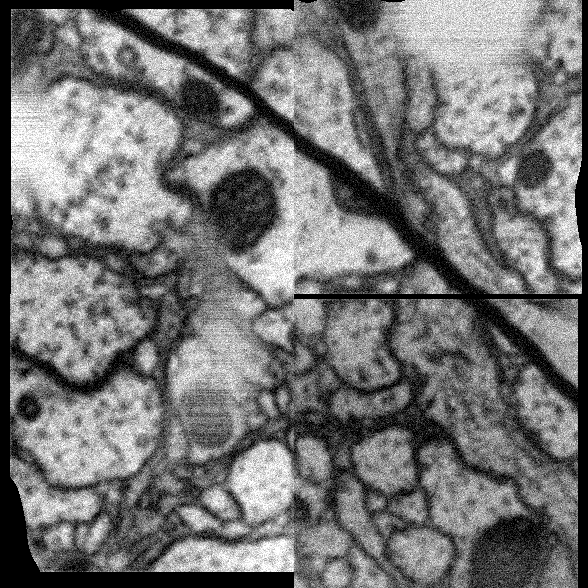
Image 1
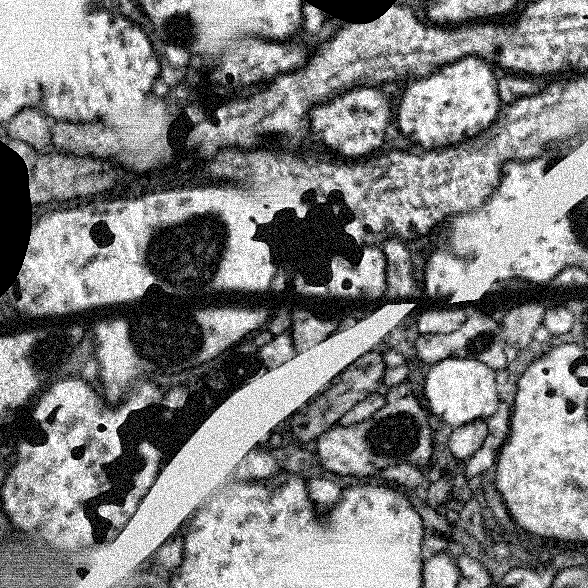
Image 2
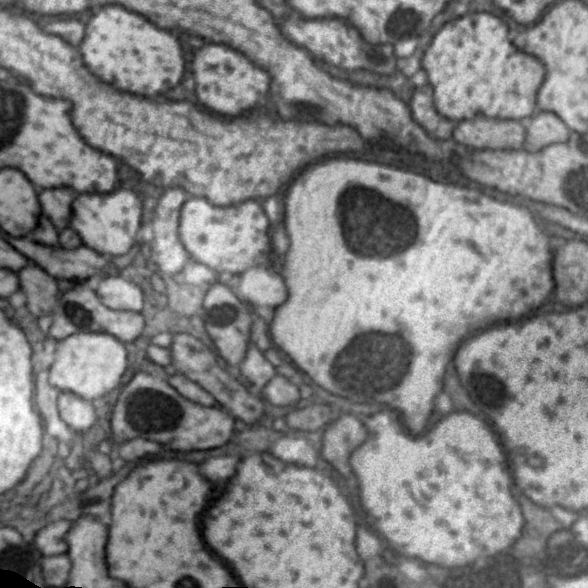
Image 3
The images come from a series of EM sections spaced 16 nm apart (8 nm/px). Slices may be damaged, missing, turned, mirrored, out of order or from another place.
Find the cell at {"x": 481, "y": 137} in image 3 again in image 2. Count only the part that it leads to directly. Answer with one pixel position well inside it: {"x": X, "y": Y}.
{"x": 100, "y": 140}

